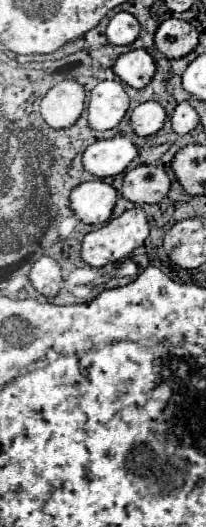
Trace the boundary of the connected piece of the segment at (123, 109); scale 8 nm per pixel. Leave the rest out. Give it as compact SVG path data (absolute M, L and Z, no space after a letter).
M101 81L89 97L87 121L95 131L113 129L125 117L129 109L129 97L121 81Z

